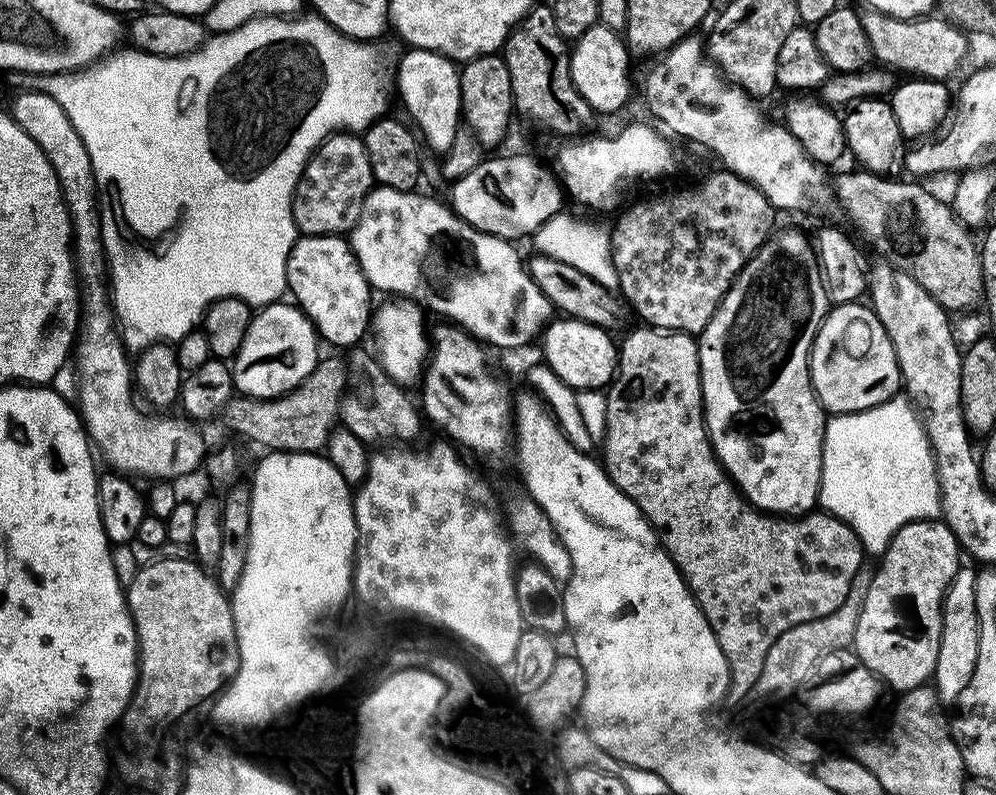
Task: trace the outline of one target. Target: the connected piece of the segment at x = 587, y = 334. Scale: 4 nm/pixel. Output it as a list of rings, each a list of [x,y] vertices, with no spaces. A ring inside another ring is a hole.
[[[571,318],[553,319],[543,331],[545,363],[571,388],[600,388],[611,384],[616,375],[618,344],[605,329]]]

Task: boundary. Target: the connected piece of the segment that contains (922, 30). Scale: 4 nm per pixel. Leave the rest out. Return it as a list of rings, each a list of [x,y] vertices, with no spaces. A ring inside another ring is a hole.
[[[864,10],[860,12],[860,21],[862,22],[862,30],[866,30],[866,38],[870,42],[870,50],[872,51],[873,57],[878,61],[881,60],[883,67],[888,70],[895,70],[897,73],[908,72],[904,74],[911,74],[916,78],[923,78],[925,80],[938,80],[941,82],[947,81],[947,76],[959,66],[964,60],[964,55],[968,52],[968,40],[969,37],[965,33],[961,32],[959,28],[955,28],[953,24],[948,23],[947,20],[940,19],[939,15],[929,14],[926,16],[919,17],[914,20],[903,20],[902,18],[894,18],[893,16],[887,16],[885,12],[878,12],[875,10]]]

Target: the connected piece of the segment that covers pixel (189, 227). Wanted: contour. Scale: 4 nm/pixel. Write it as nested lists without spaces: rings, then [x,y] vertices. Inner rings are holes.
[[[300,15],[257,16],[229,32],[209,35],[198,51],[178,58],[147,56],[139,50],[116,50],[83,71],[47,77],[46,90],[58,102],[58,106],[66,110],[94,166],[94,178],[100,195],[98,207],[106,276],[110,281],[110,307],[118,321],[125,348],[143,350],[151,348],[153,344],[178,342],[203,321],[204,313],[214,301],[227,296],[245,300],[253,306],[277,303],[283,297],[280,295],[285,295],[288,286],[288,255],[298,239],[292,217],[292,195],[296,192],[296,183],[304,173],[306,162],[316,147],[333,132],[347,130],[353,134],[363,133],[364,129],[387,113],[384,111],[388,108],[390,76],[389,73],[387,76],[380,72],[380,56],[372,49],[375,47],[371,43],[344,36],[318,15]]]

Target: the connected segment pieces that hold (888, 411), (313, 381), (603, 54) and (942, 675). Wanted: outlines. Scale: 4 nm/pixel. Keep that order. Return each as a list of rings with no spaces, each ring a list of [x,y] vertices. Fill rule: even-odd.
[[[893,398],[865,412],[836,414],[825,423],[818,504],[823,511],[850,525],[868,554],[884,553],[902,526],[941,515],[935,458],[917,409],[907,399]]]
[[[321,359],[314,371],[295,390],[273,400],[254,400],[250,396],[237,395],[228,401],[222,413],[234,431],[256,444],[265,444],[273,452],[319,453],[327,449],[328,437],[337,427],[340,400],[350,383],[343,359]]]
[[[599,22],[592,24],[590,30],[586,30],[586,34],[579,36],[571,45],[568,58],[570,78],[593,113],[616,112],[627,102],[632,92],[632,80],[628,77],[628,56],[630,49],[625,37]]]
[[[961,566],[950,582],[948,592],[944,595],[942,610],[942,638],[938,646],[938,662],[934,685],[948,700],[956,700],[964,691],[973,687],[976,679],[978,662],[978,610],[974,602],[974,582],[977,569]]]

